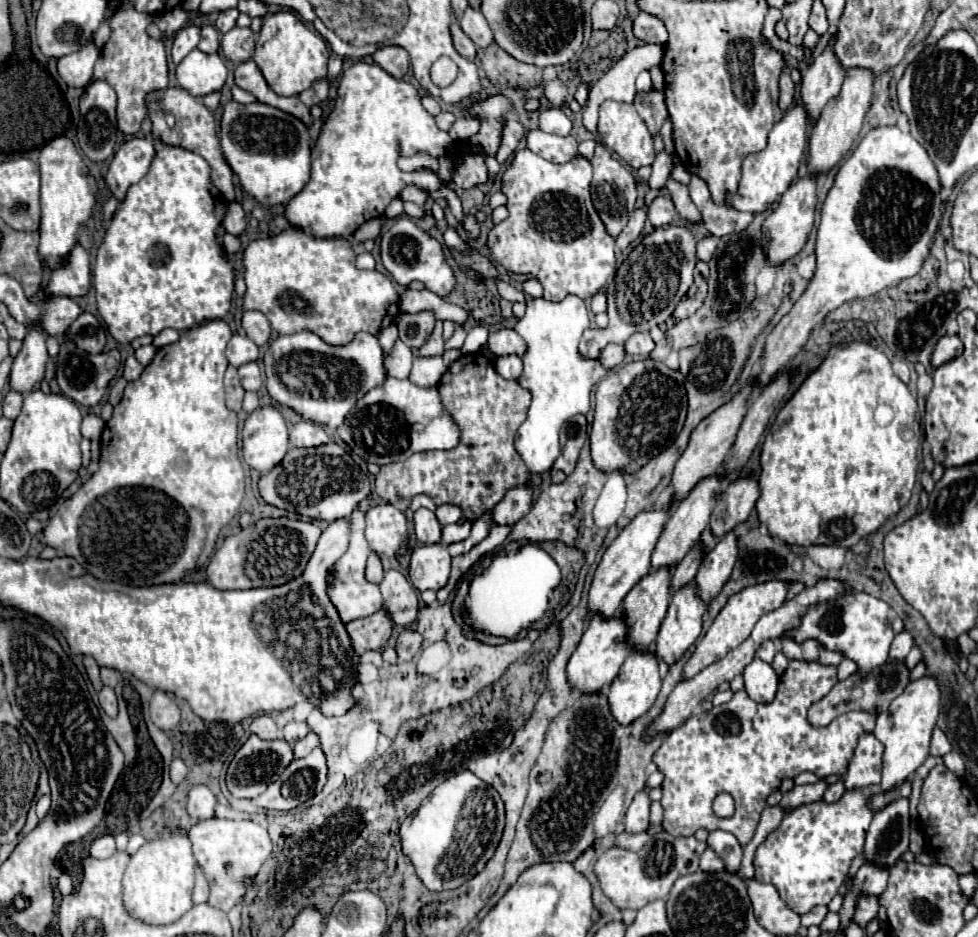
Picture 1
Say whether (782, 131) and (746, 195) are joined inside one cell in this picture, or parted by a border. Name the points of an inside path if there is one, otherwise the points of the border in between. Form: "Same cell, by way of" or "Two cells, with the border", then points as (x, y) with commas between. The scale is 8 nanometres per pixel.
Same cell, by way of (765, 163)

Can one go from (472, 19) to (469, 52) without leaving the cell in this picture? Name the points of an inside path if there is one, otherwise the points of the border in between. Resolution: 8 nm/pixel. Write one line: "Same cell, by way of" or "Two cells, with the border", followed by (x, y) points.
Two cells, with the border (457, 20), (461, 30), (478, 47)

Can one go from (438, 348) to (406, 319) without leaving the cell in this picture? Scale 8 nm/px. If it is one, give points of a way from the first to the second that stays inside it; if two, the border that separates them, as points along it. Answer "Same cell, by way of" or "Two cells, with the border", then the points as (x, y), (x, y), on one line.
Two cells, with the border (416, 351), (418, 349), (421, 349), (427, 343), (429, 337), (431, 336), (431, 333), (433, 332), (433, 328), (435, 327), (436, 320)

